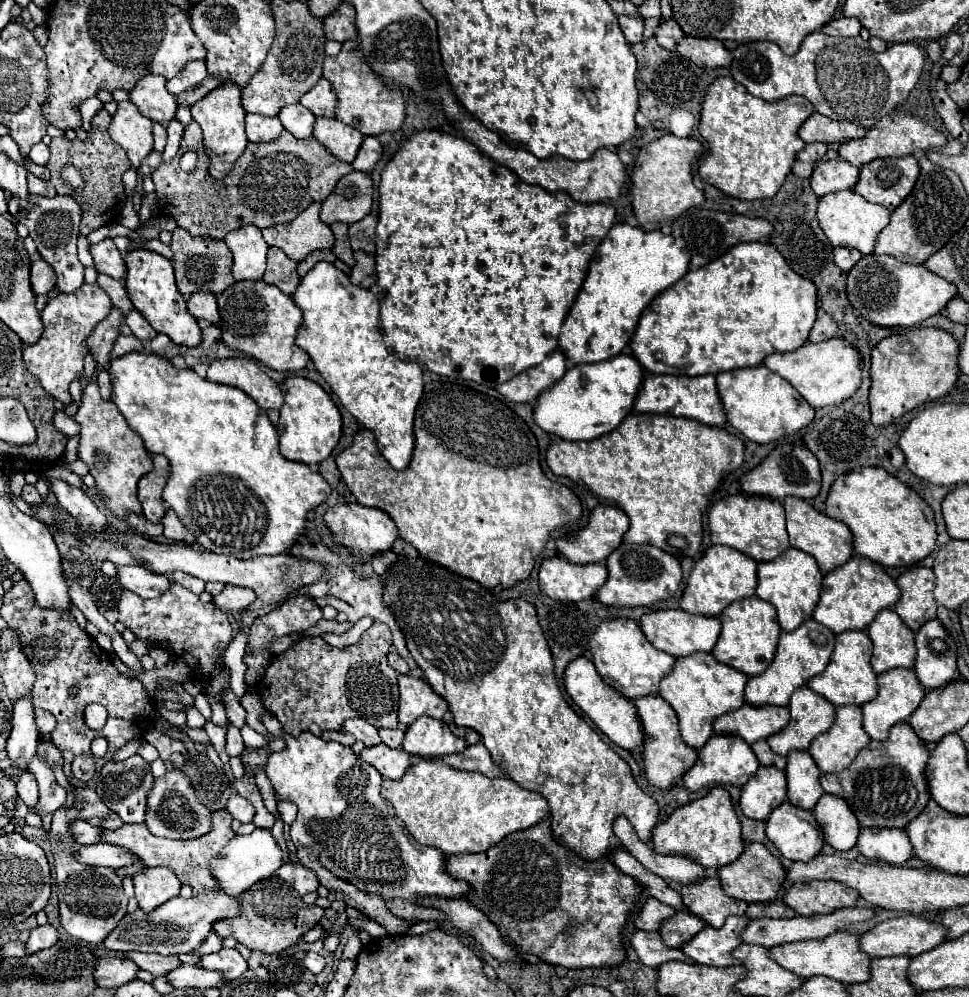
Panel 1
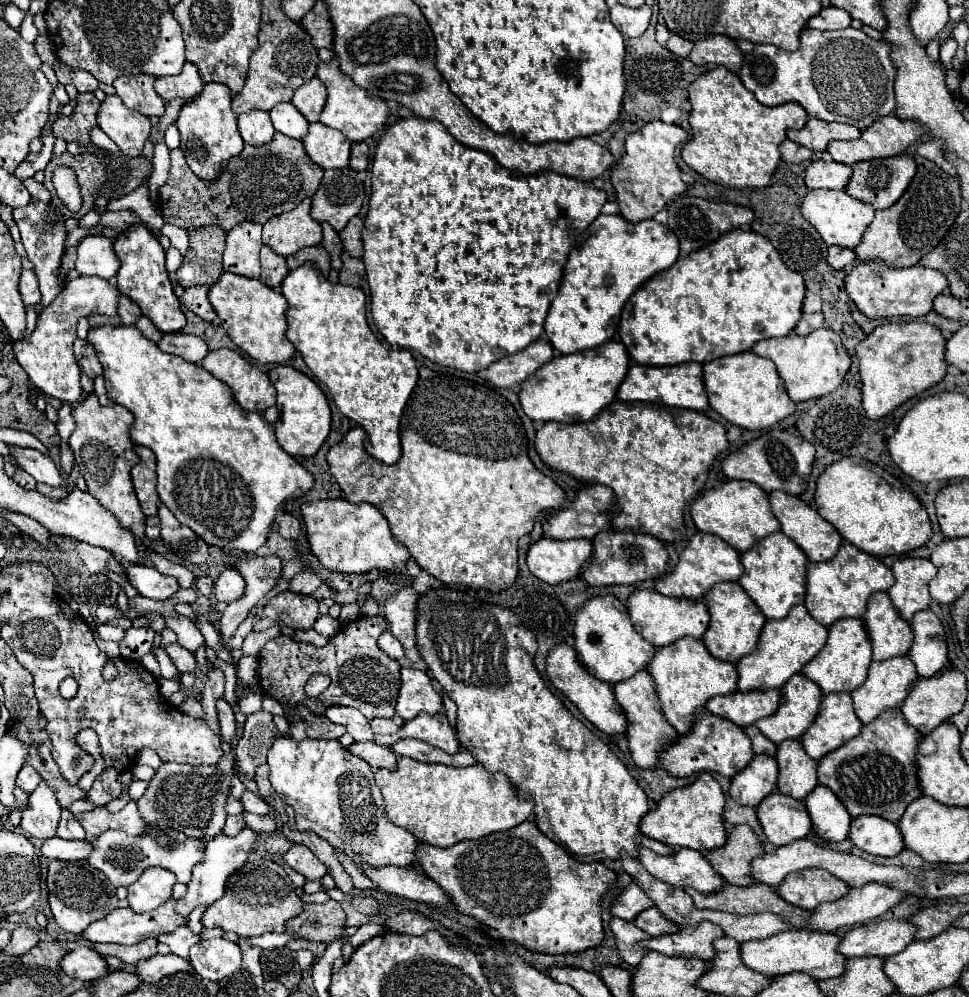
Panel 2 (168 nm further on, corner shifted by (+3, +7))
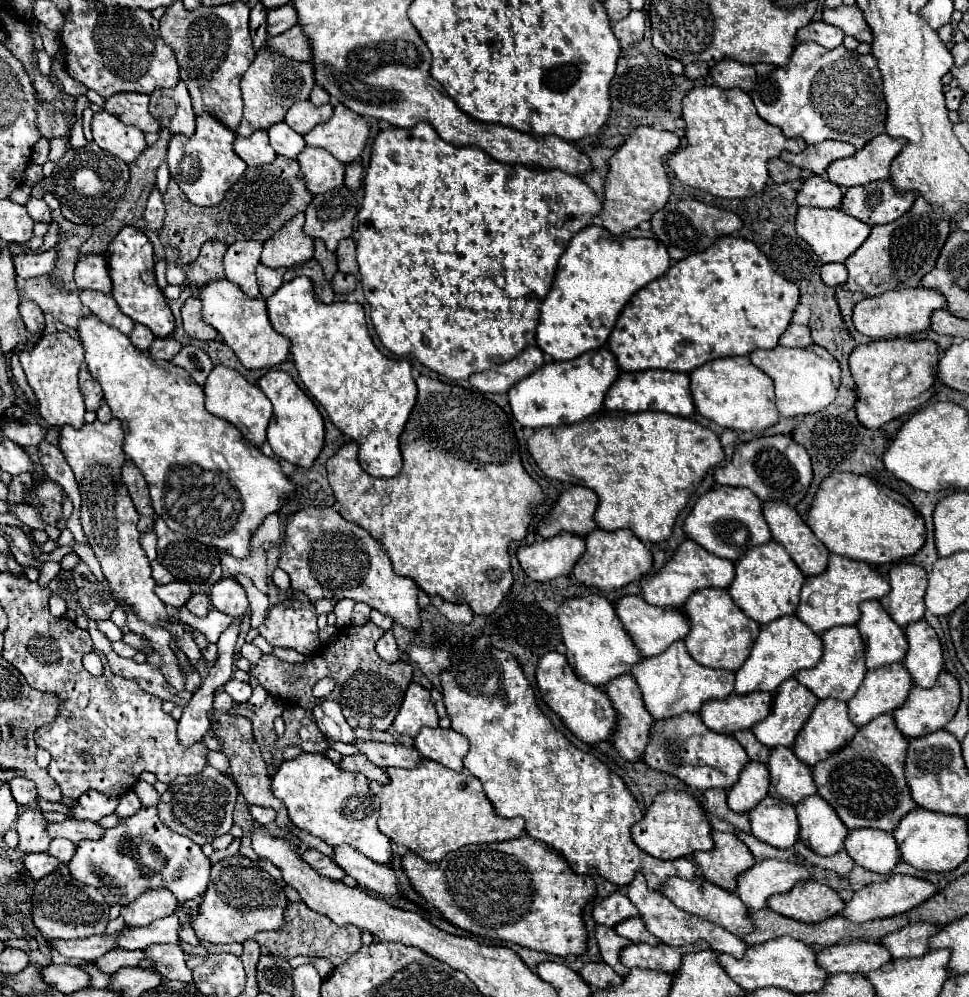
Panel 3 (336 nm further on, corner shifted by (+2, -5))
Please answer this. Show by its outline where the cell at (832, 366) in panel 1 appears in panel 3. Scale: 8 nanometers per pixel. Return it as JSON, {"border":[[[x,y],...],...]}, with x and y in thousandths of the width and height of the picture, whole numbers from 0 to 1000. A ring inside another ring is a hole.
{"border":[[[842,344],[824,350],[811,350],[805,346],[795,352],[782,350],[774,356],[774,362],[799,382],[801,408],[809,418],[844,414],[863,400],[867,388],[867,366],[850,348]]]}

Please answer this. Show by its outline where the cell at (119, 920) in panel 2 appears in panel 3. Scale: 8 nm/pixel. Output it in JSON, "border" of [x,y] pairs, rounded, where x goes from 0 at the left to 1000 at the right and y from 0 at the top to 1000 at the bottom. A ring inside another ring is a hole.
{"border":[[[120,934],[116,938],[97,938],[97,940],[89,940],[89,942],[54,942],[52,948],[66,960],[72,962],[85,962],[85,964],[97,964],[101,960],[105,960],[109,954],[116,954],[122,950],[122,938],[126,934]]]}

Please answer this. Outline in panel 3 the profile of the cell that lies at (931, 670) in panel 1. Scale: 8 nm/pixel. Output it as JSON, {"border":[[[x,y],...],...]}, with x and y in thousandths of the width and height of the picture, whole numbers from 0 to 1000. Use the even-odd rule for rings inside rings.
{"border":[[[951,621],[951,623],[939,625],[933,631],[933,635],[937,641],[937,655],[933,663],[935,671],[939,673],[945,687],[956,691],[964,689],[974,669],[972,649],[966,633]]]}

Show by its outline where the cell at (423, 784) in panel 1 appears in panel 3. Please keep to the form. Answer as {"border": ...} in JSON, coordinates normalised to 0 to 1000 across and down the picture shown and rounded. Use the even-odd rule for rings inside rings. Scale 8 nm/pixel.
{"border":[[[438,761],[429,771],[400,769],[402,785],[382,785],[386,797],[392,799],[390,831],[407,846],[421,850],[436,862],[456,864],[460,856],[487,846],[508,846],[533,842],[541,834],[541,821],[520,821],[512,817],[510,807],[502,799],[493,779],[471,775],[454,765]]]}

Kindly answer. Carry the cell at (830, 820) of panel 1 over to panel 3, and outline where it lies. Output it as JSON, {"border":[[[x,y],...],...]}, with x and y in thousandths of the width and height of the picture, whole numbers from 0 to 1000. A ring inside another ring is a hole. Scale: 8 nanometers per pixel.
{"border":[[[836,797],[824,805],[821,817],[826,825],[826,842],[832,850],[850,860],[857,860],[871,850],[871,842],[877,834],[869,829],[861,811],[846,797]]]}

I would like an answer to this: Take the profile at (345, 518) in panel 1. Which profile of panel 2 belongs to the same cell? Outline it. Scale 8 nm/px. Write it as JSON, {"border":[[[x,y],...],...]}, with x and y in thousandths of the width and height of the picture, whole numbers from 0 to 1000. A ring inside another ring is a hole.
{"border":[[[331,501],[313,505],[311,519],[315,523],[321,555],[340,573],[354,577],[391,573],[395,577],[406,577],[412,575],[412,569],[420,567],[424,559],[422,553],[404,537],[399,521],[393,517],[393,513],[381,505],[362,507],[356,501]]]}

